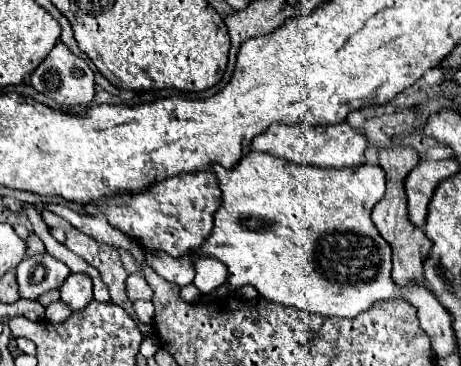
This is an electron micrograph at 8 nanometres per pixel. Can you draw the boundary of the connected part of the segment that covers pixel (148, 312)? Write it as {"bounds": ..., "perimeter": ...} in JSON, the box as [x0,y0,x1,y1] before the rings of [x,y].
{"bounds":[134,301,154,323],"perimeter":[[[138,301],[134,309],[136,309],[136,315],[138,315],[138,319],[140,319],[142,323],[152,323],[152,319],[154,319],[154,305],[152,305],[152,303],[148,303],[148,301]]]}

